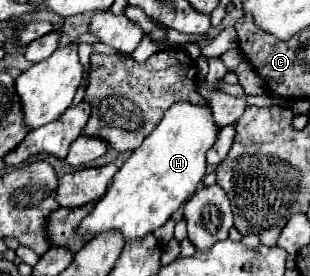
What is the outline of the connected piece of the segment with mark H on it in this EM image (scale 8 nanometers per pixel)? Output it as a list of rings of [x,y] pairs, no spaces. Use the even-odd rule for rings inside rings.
[[[190,101],[174,103],[160,125],[142,141],[130,159],[118,169],[106,195],[94,211],[84,217],[78,233],[106,233],[120,229],[126,241],[142,239],[146,233],[162,227],[172,213],[194,195],[206,173],[206,151],[216,143],[220,127],[214,123],[212,109]]]

